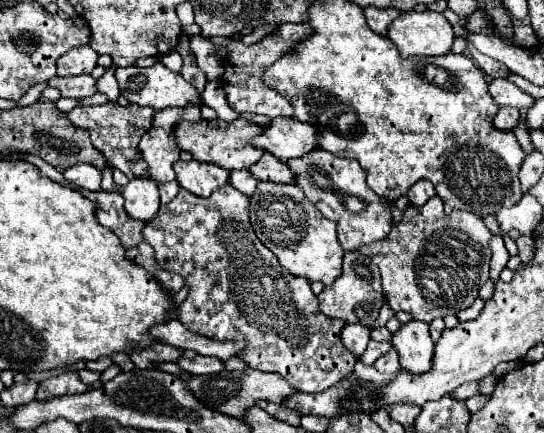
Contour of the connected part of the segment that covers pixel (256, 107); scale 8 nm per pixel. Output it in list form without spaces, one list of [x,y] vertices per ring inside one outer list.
[[[279,24],[271,34],[267,34],[265,38],[261,38],[257,44],[253,46],[245,46],[241,42],[233,42],[233,40],[217,40],[213,38],[211,42],[215,46],[227,42],[229,46],[229,56],[227,60],[223,62],[225,66],[225,72],[221,76],[221,84],[223,84],[223,90],[227,94],[227,102],[229,106],[243,114],[243,112],[255,112],[255,114],[265,114],[269,118],[277,118],[277,116],[293,116],[293,108],[287,104],[285,96],[265,88],[261,84],[261,72],[265,68],[269,68],[269,64],[273,64],[281,54],[285,54],[289,48],[293,48],[293,44],[297,44],[299,40],[307,38],[311,34],[309,26],[307,24]]]

